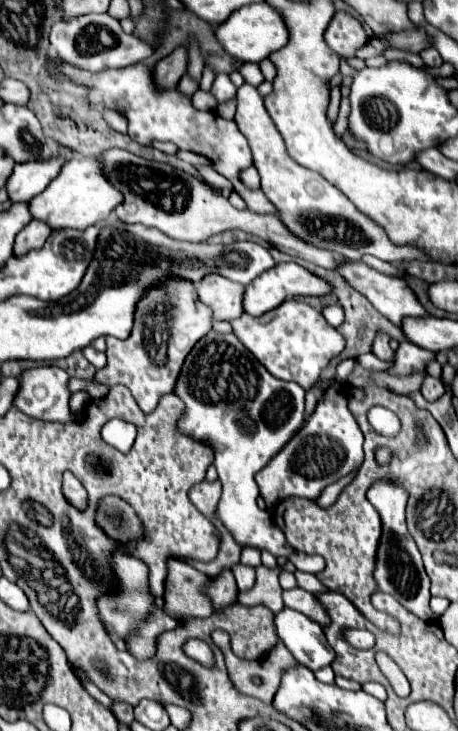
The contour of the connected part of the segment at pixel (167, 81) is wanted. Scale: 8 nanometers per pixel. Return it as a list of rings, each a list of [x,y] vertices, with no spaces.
[[[177,48],[173,50],[173,54],[165,56],[163,60],[159,60],[155,64],[155,84],[161,88],[173,88],[177,86],[177,82],[181,80],[181,76],[187,72],[187,50],[185,48]]]

